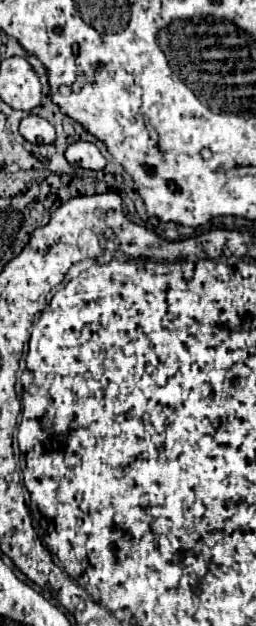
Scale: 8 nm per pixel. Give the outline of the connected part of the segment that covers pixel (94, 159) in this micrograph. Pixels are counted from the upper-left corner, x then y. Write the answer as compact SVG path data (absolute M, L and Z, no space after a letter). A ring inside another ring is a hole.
M75 142L67 148L65 158L81 168L91 168L91 170L103 170L107 160L105 156L99 152L99 148L91 142Z

